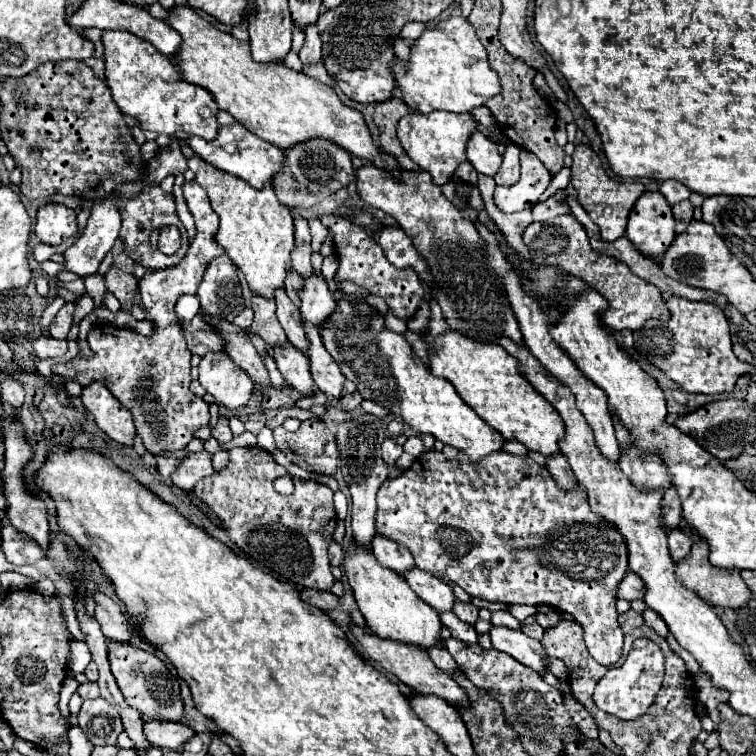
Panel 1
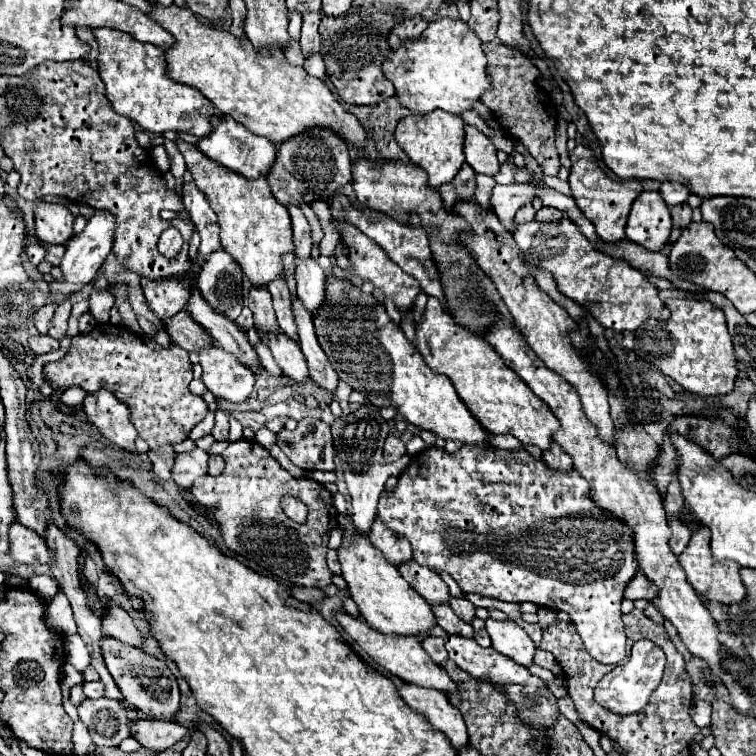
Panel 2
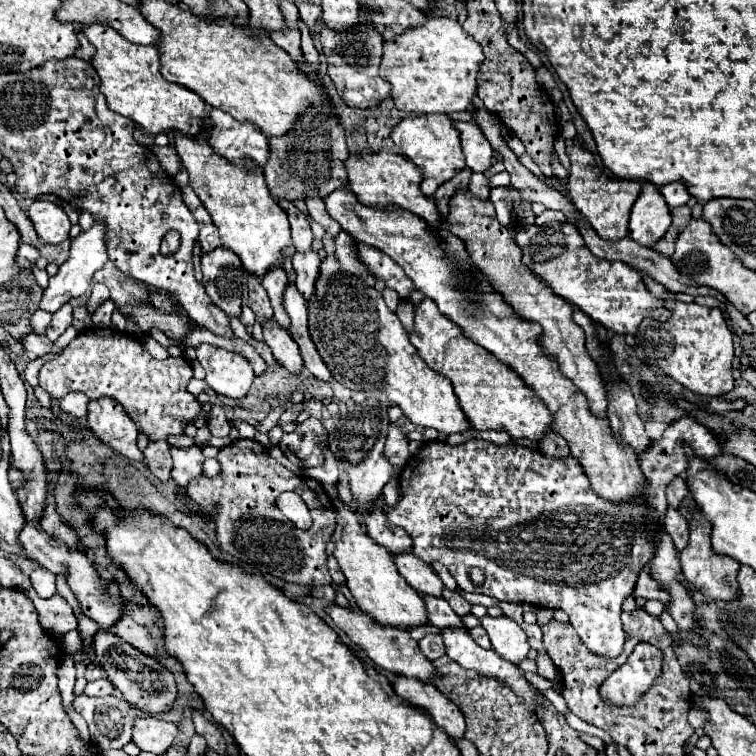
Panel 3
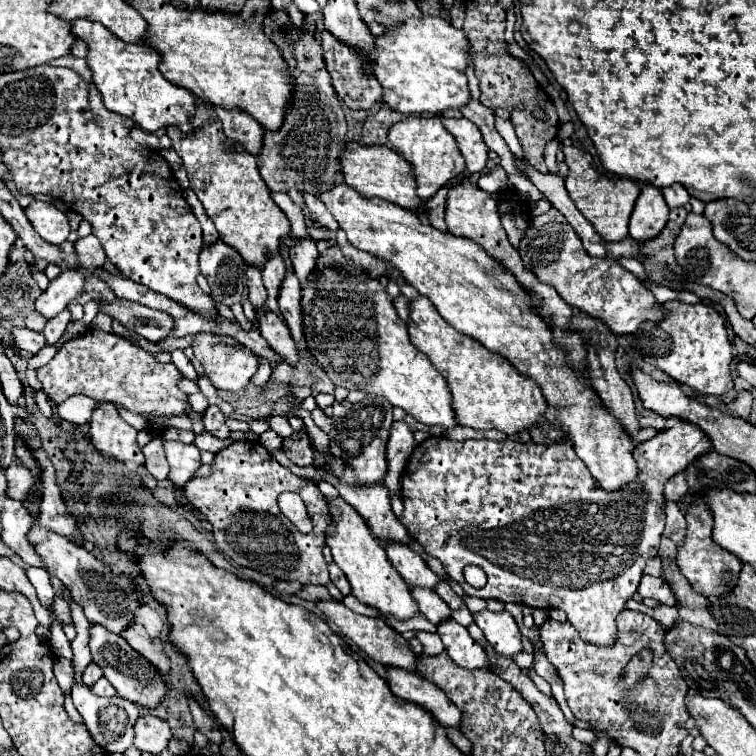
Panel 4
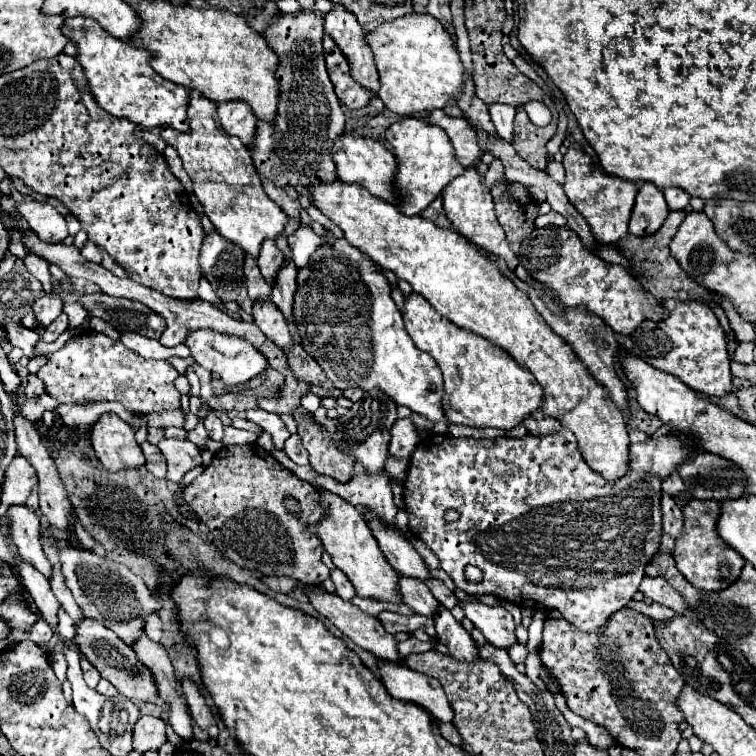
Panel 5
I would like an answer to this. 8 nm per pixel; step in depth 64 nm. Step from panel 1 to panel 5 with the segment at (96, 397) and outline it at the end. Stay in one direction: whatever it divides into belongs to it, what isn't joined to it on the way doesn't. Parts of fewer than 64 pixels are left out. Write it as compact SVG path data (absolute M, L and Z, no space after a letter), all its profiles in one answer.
M102 414L90 428L90 442L98 460L110 472L128 466L144 466L144 456L134 440L134 428L120 420L116 414Z

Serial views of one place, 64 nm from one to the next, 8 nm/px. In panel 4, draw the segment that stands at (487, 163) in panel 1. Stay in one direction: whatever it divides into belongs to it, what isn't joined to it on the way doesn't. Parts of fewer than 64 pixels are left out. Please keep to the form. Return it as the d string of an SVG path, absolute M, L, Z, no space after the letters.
M442 118L442 122L446 130L454 134L458 148L466 160L468 172L482 172L488 162L488 146L484 144L478 126L466 118L460 118L460 120Z

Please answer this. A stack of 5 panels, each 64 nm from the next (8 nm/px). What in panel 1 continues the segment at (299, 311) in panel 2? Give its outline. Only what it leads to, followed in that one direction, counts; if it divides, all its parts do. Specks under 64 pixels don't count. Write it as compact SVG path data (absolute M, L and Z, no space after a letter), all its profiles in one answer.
M306 324L306 336L310 338L310 350L306 354L310 358L310 372L316 388L322 390L326 396L340 398L346 376L342 376L338 364L334 364L334 358L326 352L322 338L314 326Z

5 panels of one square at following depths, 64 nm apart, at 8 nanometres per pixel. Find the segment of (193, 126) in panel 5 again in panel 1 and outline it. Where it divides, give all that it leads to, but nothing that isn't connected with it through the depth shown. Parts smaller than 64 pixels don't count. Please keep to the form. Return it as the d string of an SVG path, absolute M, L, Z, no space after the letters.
M182 144L182 154L192 154L188 156L188 168L196 174L196 182L208 192L210 204L220 218L216 242L226 248L230 260L246 276L252 294L274 300L274 292L284 288L286 274L292 268L290 252L294 250L294 218L290 208L278 202L270 184L256 190L242 178L234 178L200 160L186 144Z

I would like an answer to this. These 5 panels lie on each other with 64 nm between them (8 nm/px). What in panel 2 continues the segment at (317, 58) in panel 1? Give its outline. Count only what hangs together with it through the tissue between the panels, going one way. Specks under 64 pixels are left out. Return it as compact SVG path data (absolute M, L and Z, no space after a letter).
M320 12L306 14L304 24L302 24L302 38L300 38L300 48L304 58L310 58L312 54L320 52L320 34L318 34L318 24L320 24Z

